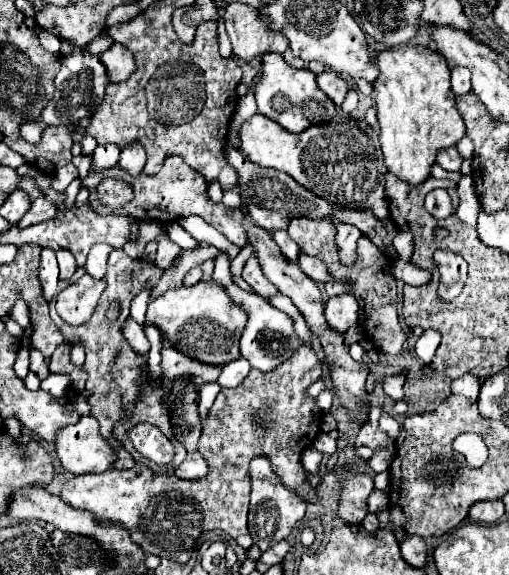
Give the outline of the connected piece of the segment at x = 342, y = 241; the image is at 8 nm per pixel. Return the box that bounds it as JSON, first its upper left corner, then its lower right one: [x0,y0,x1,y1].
[335,224,361,266]

